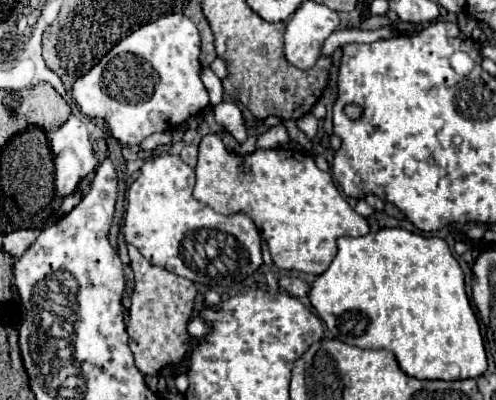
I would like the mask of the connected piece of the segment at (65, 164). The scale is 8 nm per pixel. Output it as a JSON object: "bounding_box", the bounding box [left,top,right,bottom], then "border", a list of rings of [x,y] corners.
{"bounding_box":[50,115,98,197],"border":[[[70,115],[60,129],[50,133],[50,149],[56,165],[56,191],[66,197],[98,165],[92,137],[80,119]]]}

